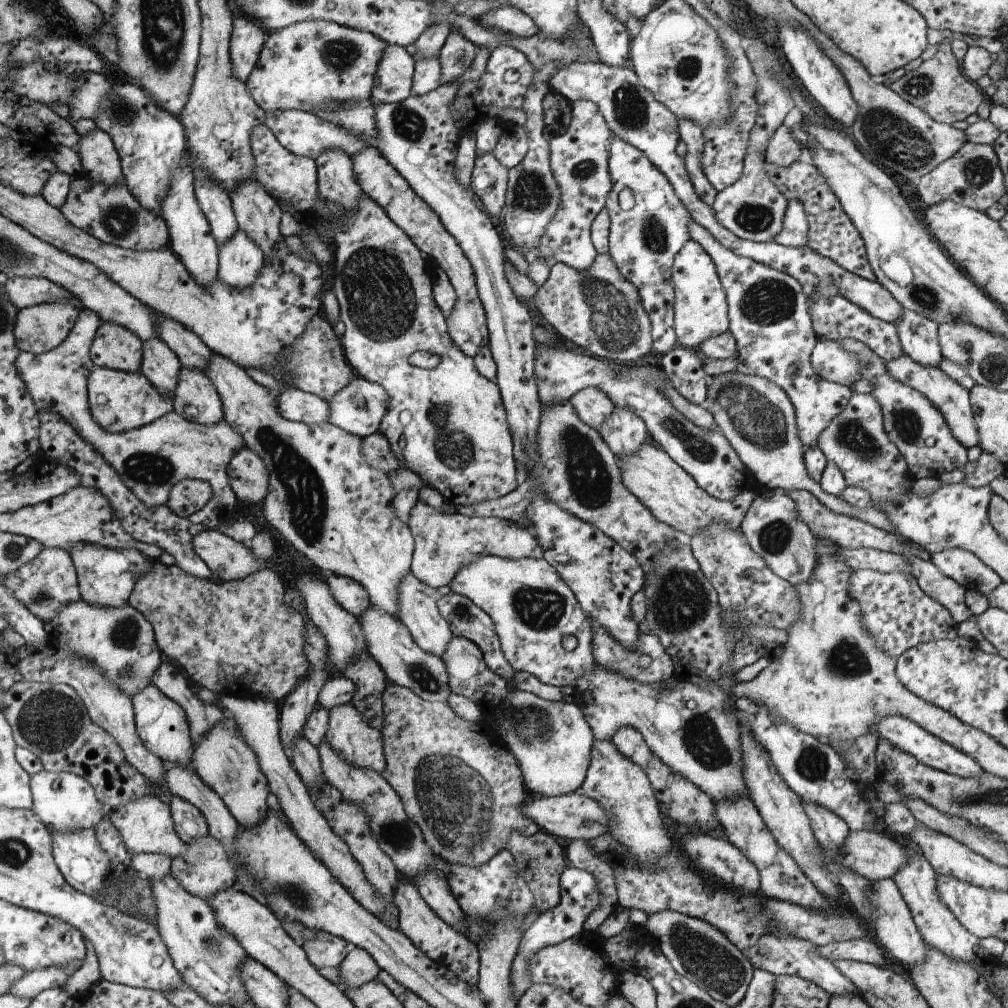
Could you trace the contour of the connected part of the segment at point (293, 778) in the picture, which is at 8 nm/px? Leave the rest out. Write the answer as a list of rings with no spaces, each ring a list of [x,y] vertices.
[[[227,694],[220,696],[220,702],[225,710],[236,719],[245,741],[255,750],[259,758],[259,766],[267,775],[270,794],[278,799],[279,808],[290,823],[290,827],[299,835],[299,838],[312,851],[312,854],[331,869],[331,873],[351,891],[351,894],[363,907],[371,911],[386,926],[399,930],[399,913],[394,909],[394,902],[381,895],[375,886],[372,886],[360,863],[351,853],[350,847],[331,829],[327,818],[315,805],[308,786],[291,762],[288,751],[282,744],[280,736],[282,718],[278,715],[276,702],[270,699],[254,699],[250,696],[236,697]]]

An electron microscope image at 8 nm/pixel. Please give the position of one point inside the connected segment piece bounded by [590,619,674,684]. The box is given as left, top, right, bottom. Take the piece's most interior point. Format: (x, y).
(649, 663)

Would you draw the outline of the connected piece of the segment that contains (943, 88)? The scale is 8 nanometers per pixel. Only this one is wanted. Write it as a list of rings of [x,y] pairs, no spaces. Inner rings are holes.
[[[949,40],[938,44],[936,54],[930,60],[925,60],[916,70],[906,71],[901,78],[889,81],[889,87],[936,122],[949,125],[957,120],[966,120],[970,114],[976,113],[982,101],[987,100],[984,91],[965,77],[961,61],[952,52]]]

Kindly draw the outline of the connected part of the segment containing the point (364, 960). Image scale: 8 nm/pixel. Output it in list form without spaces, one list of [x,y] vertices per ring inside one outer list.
[[[351,946],[343,964],[340,965],[342,987],[356,988],[376,979],[380,968],[372,955],[364,948]]]

